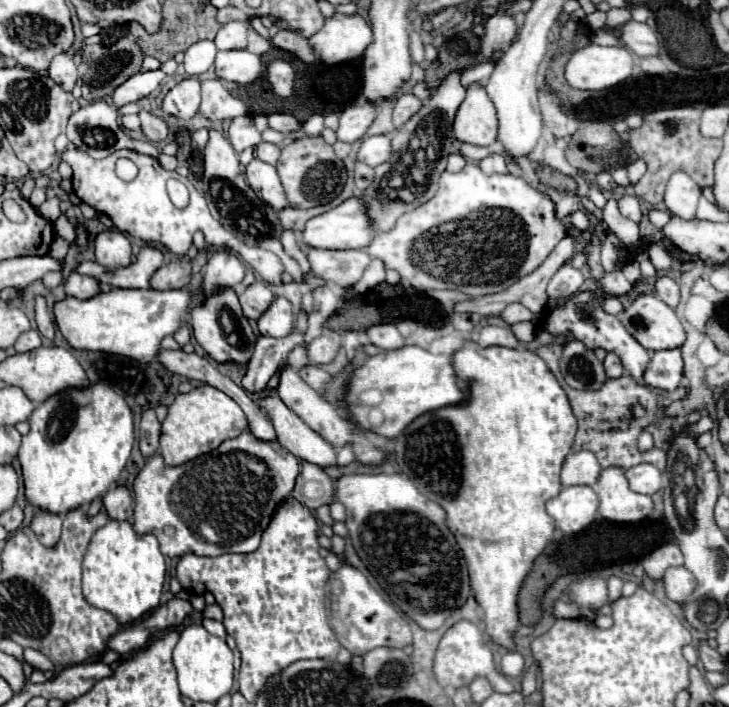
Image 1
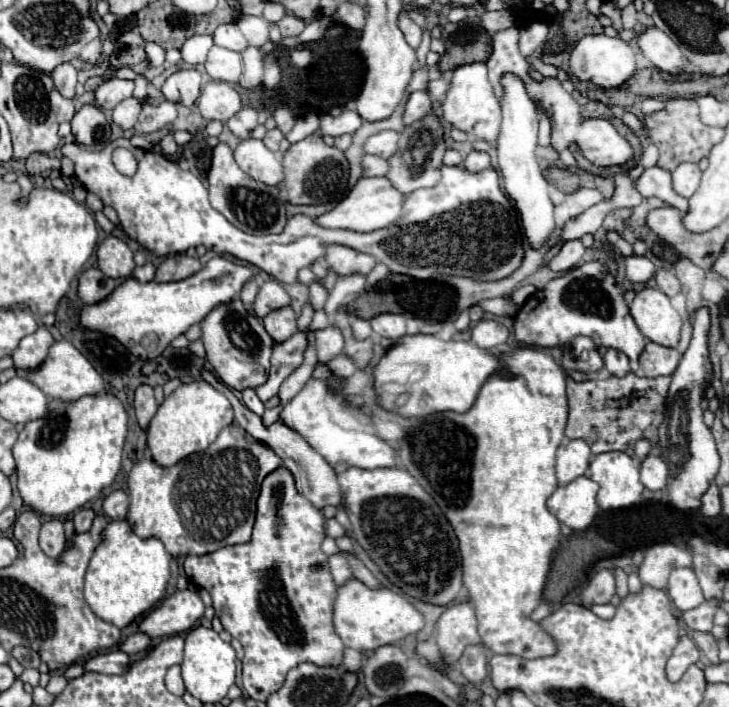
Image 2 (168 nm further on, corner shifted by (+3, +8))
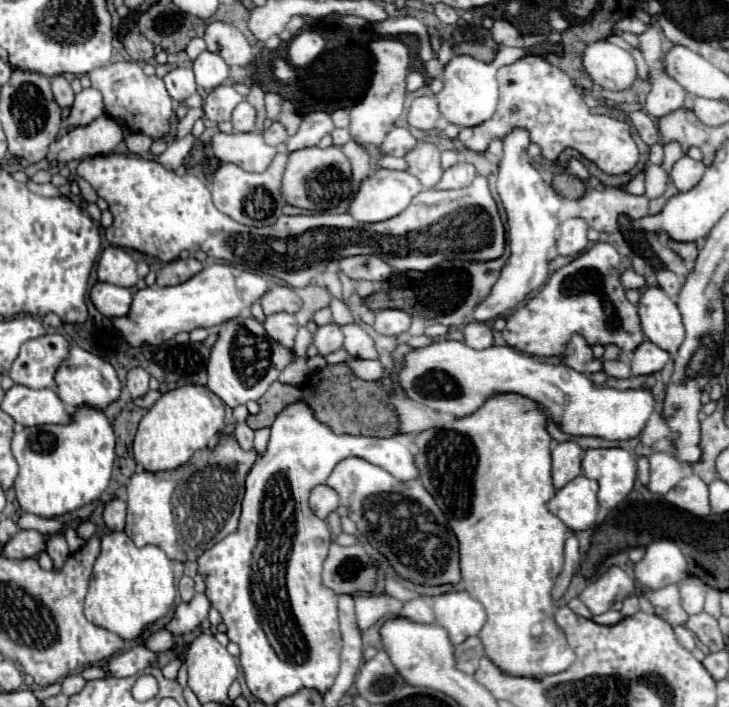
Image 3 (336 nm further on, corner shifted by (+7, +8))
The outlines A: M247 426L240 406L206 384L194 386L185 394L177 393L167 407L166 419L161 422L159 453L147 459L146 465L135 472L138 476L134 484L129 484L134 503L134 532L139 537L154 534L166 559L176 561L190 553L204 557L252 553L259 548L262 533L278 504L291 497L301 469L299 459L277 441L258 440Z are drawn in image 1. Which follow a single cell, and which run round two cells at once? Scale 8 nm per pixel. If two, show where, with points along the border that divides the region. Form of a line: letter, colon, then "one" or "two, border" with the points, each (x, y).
A: two, border (246, 429), (224, 439), (213, 450), (179, 465), (168, 465), (159, 452)

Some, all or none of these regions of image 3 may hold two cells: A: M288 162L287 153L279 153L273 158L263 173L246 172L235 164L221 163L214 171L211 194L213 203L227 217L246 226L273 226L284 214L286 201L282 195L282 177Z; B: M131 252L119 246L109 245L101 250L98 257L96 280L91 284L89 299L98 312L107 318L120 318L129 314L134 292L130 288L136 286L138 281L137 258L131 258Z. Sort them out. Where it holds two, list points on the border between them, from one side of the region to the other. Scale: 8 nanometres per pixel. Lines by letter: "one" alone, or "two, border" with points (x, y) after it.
A: one
B: two, border (96, 280), (121, 285), (129, 289)

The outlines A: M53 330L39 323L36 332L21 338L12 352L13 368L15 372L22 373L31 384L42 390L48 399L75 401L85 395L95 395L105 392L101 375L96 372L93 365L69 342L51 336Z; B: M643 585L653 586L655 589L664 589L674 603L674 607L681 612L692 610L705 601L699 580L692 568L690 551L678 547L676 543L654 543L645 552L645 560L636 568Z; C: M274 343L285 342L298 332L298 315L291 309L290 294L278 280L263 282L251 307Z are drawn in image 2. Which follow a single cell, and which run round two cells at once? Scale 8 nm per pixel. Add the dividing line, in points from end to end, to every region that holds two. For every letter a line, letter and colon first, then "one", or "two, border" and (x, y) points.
A: two, border (55, 337), (41, 363), (35, 368), (24, 369), (21, 372)
B: two, border (691, 567), (678, 566), (674, 568), (669, 573), (665, 589)
C: two, border (289, 305), (282, 305), (273, 309), (260, 319)

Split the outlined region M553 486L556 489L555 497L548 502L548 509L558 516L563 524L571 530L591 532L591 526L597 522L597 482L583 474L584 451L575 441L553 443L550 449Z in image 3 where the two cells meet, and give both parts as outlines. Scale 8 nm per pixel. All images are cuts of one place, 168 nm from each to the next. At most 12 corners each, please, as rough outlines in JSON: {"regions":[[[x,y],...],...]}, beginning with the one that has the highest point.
{"regions":[[[575,441],[553,443],[556,491],[581,475],[584,451]],[[567,482],[548,509],[571,530],[597,522],[597,482]]]}

